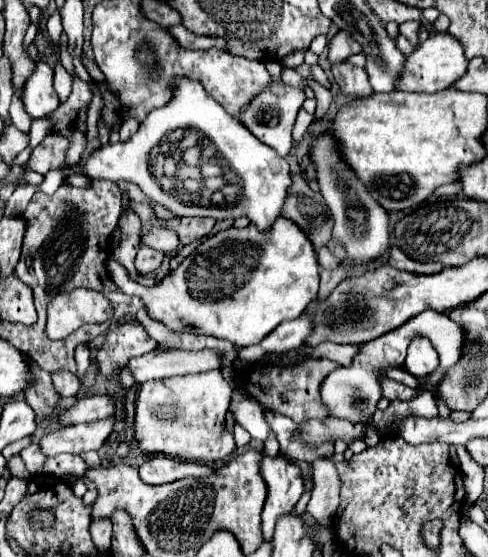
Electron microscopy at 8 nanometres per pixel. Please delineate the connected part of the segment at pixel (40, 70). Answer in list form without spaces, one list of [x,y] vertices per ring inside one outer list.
[[[36,62],[36,70],[28,78],[28,82],[24,86],[24,94],[22,94],[24,110],[28,112],[30,118],[50,116],[60,106],[52,80],[54,80],[52,66],[48,66],[44,62]]]

